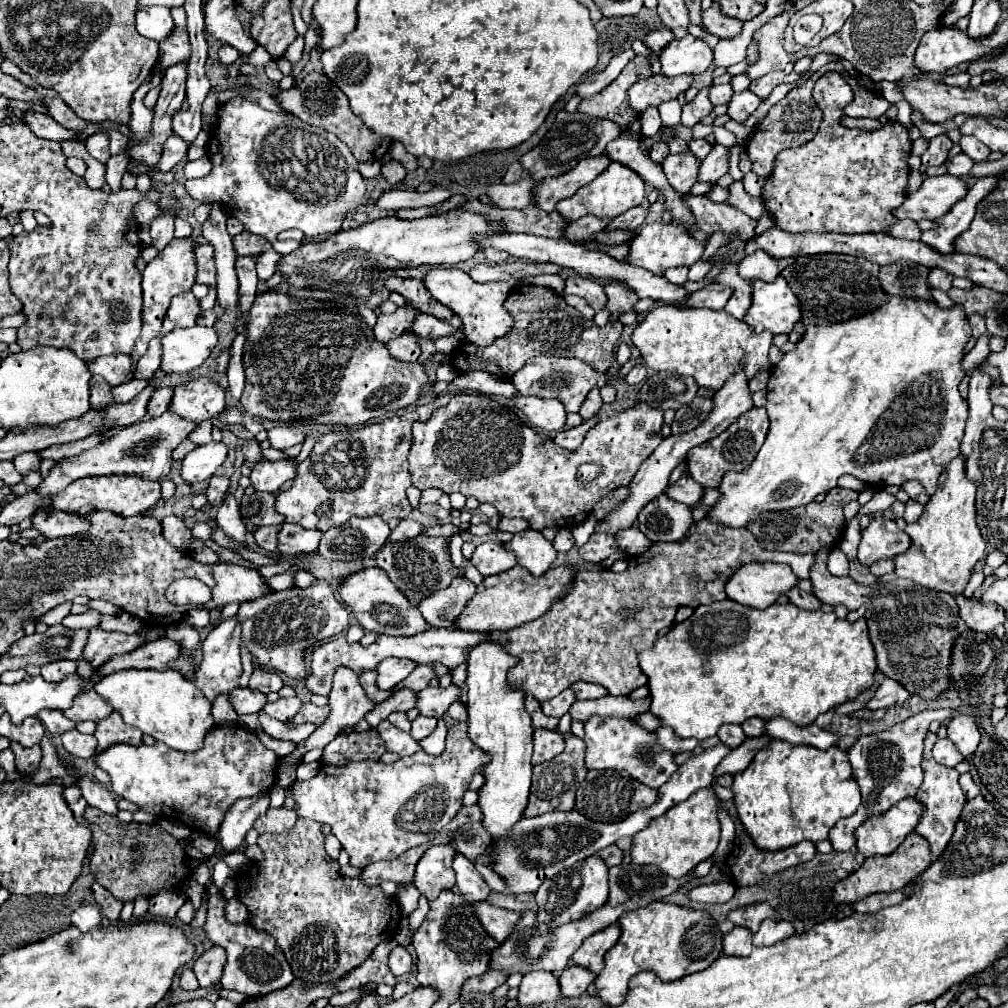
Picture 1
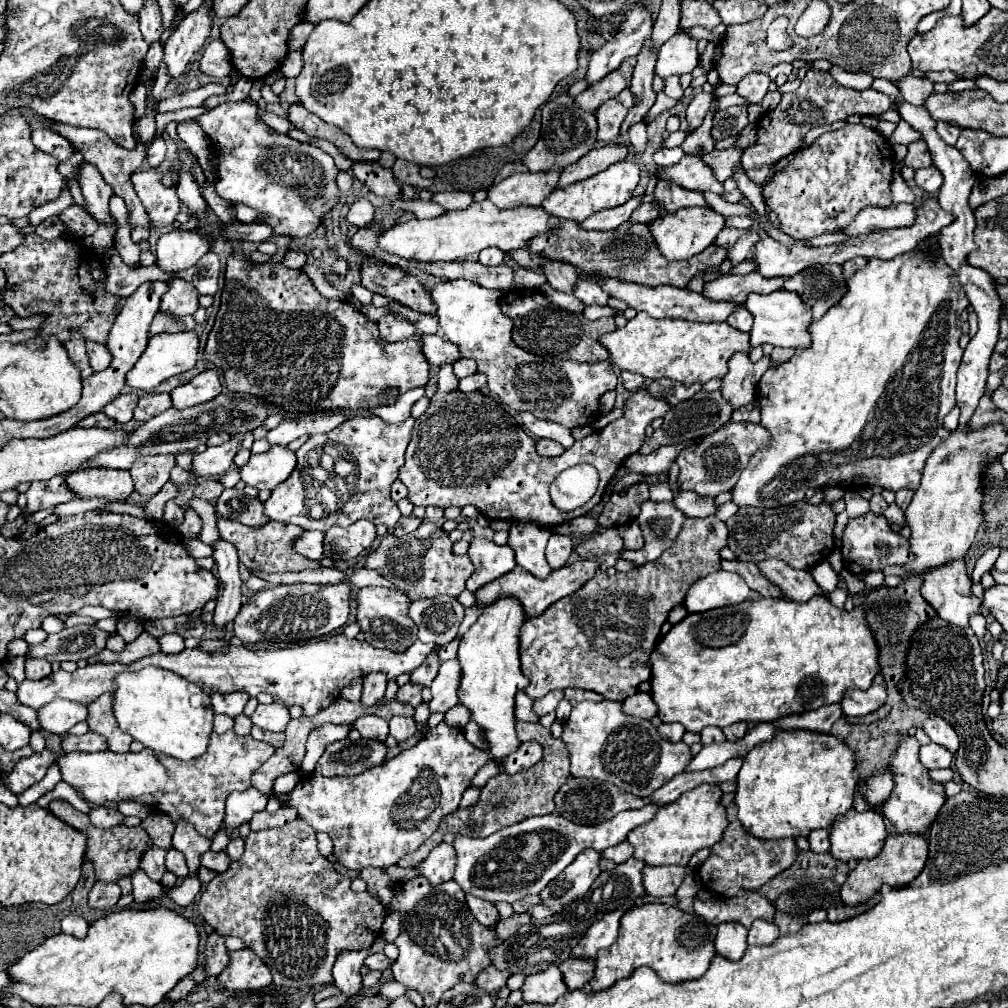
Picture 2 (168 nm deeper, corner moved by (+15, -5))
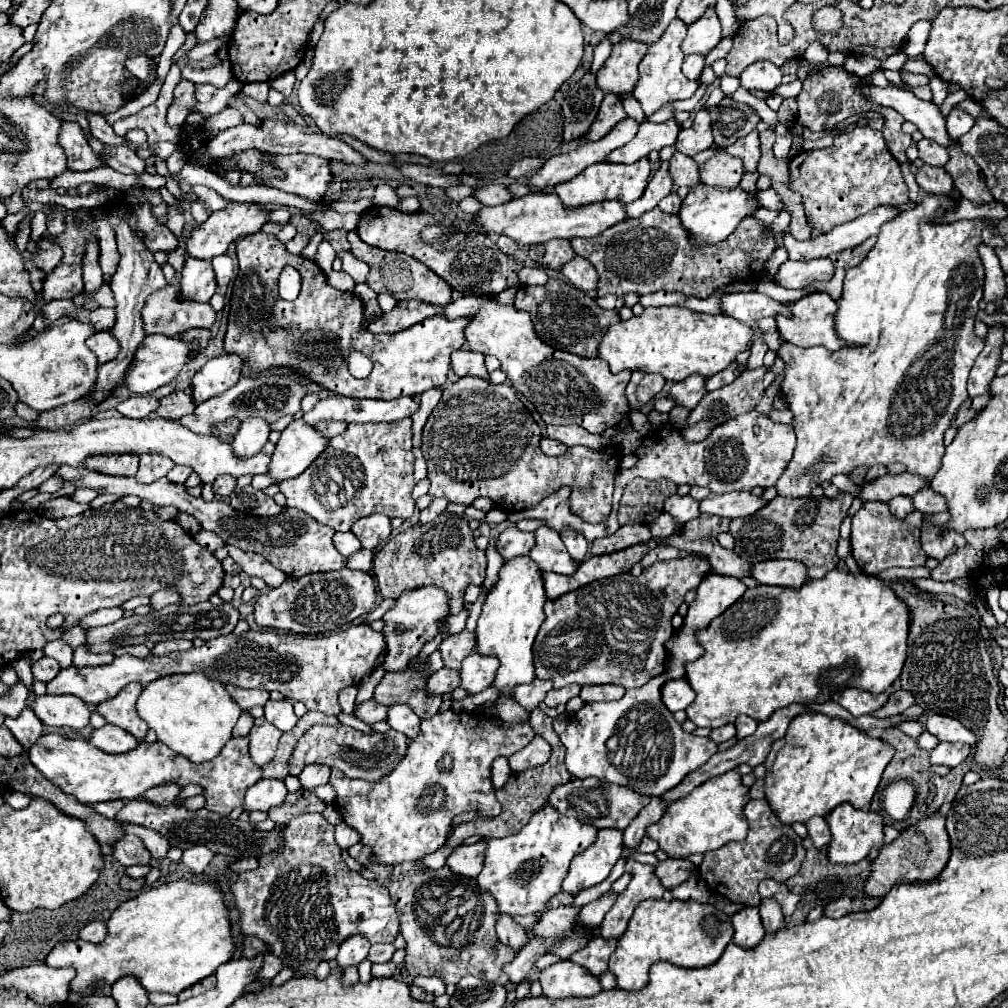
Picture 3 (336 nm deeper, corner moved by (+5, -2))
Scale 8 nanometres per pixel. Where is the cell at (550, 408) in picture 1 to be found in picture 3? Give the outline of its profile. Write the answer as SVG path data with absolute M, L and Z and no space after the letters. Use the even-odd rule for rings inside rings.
M546 425L546 433L550 439L558 439L562 443L566 443L568 447L572 445L586 445L590 449L602 449L602 445L610 445L610 439L604 439L602 435L592 435L586 433L586 429L582 429L580 425Z

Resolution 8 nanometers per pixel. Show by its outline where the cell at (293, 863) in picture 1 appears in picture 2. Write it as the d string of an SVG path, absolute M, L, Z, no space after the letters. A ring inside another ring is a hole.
M294 820L292 824L286 824L282 828L270 828L270 830L260 830L260 832L250 832L248 838L246 838L246 846L244 846L244 854L240 856L240 860L232 862L232 866L216 876L202 892L202 898L200 898L200 904L198 904L198 914L200 918L204 918L216 934L222 934L222 936L238 936L246 942L246 946L250 950L256 952L256 956L260 956L260 960L270 968L272 972L272 978L274 978L274 986L278 988L298 988L298 990L306 990L306 988L316 988L316 986L326 986L326 984L332 984L332 966L334 966L334 960L336 960L336 954L342 952L342 950L368 950L374 940L380 936L380 930L382 930L382 924L384 924L384 918L386 918L386 908L380 904L380 900L368 892L352 892L350 888L352 880L344 874L340 874L334 864L328 862L328 858L324 858L320 852L318 852L318 840L316 840L316 830L310 826L310 824L304 824L304 820Z

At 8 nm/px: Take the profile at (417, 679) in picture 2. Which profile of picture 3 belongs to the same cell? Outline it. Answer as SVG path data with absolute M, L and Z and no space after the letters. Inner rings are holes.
M462 631L458 635L448 635L440 645L440 655L444 661L444 667L448 669L460 669L460 663L464 657L468 657L474 651L474 633Z

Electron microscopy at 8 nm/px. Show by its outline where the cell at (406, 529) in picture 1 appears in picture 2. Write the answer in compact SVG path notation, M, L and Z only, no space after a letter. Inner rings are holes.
M406 516L406 518L402 518L402 520L398 522L398 526L394 528L394 534L396 534L396 536L410 534L410 532L414 532L420 524L422 524L420 518L416 518L416 516Z

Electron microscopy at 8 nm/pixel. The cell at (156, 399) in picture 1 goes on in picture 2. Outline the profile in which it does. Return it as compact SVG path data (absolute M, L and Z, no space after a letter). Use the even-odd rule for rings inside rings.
M148 392L144 394L140 400L138 400L138 406L134 410L134 420L138 422L148 422L152 416L158 416L160 412L168 410L172 406L172 400L170 400L170 394L154 394L154 392Z

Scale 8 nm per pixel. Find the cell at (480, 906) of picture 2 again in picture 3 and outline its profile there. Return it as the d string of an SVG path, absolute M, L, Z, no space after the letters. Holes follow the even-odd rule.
M498 913L496 915L496 933L498 933L498 939L506 945L512 945L516 951L526 943L528 935L526 935L526 929L522 929L510 915L506 913Z

